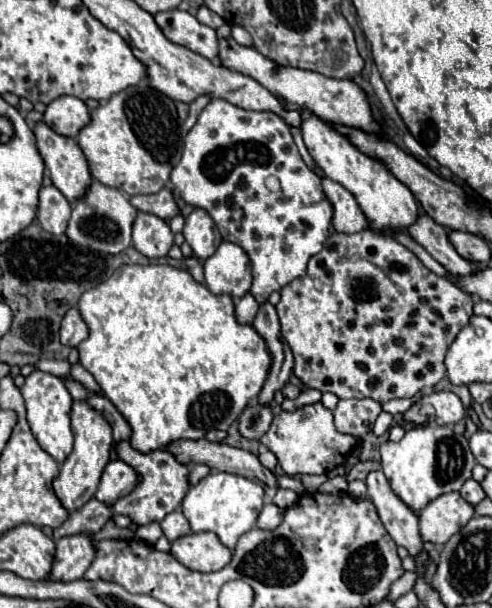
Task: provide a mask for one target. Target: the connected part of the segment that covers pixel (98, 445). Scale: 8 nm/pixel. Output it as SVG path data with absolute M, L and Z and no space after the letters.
M88 403L72 405L72 431L74 431L74 449L64 459L64 463L60 465L60 473L52 481L56 497L60 499L62 507L70 513L78 511L94 497L102 471L110 461L110 449L112 449L112 429L108 427L108 421L104 421L104 417L98 411L92 411Z

